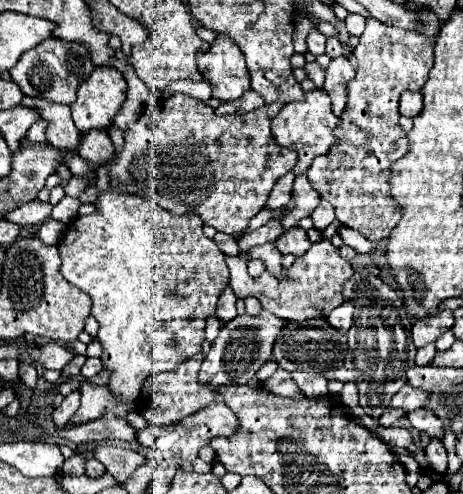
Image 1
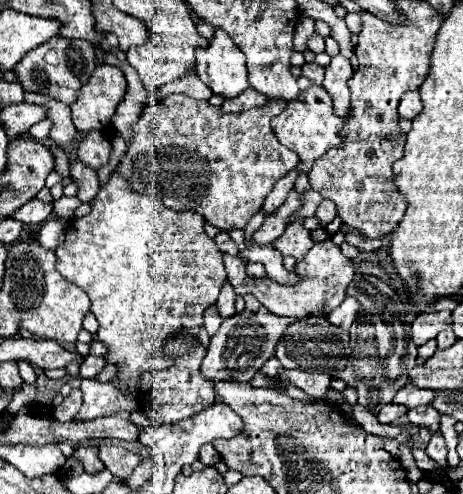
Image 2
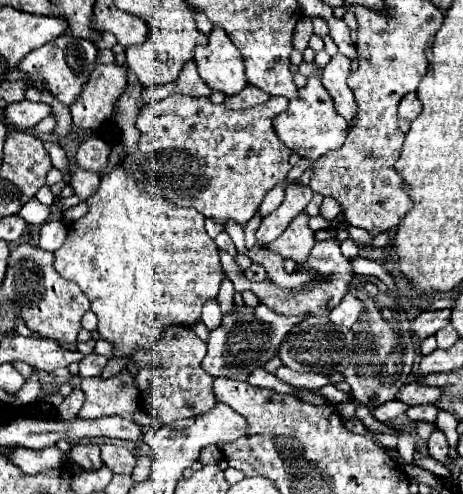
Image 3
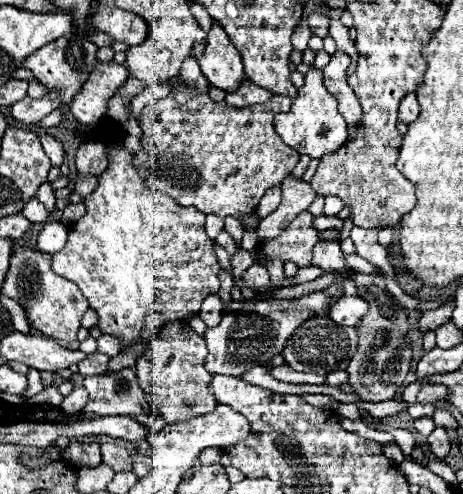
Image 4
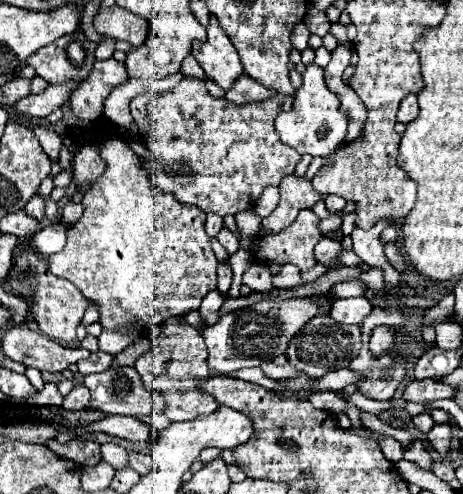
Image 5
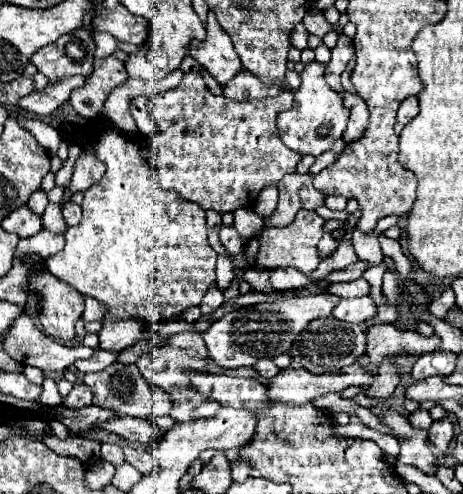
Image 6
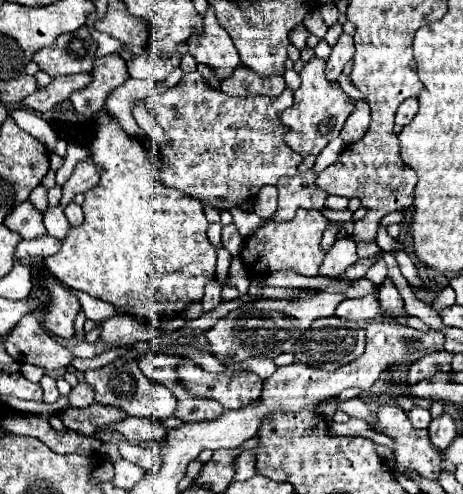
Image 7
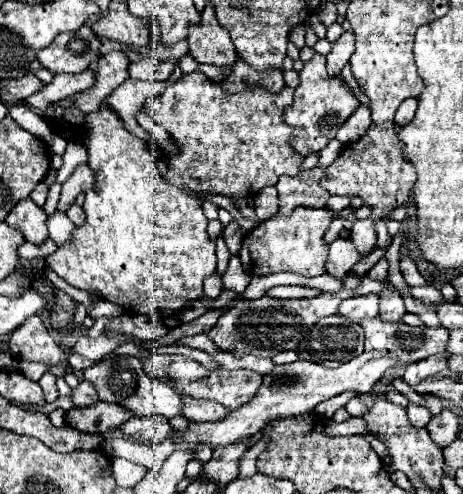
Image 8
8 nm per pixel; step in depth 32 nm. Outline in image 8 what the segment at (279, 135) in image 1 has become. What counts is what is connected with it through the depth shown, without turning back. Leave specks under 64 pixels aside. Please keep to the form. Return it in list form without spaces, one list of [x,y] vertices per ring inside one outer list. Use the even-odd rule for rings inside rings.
[[[314,54],[312,60],[304,62],[300,72],[300,86],[294,92],[294,102],[284,110],[284,122],[296,128],[292,146],[308,156],[312,152],[320,152],[338,132],[338,128],[352,116],[352,112],[360,106],[360,100],[344,86],[340,76],[328,76],[326,72],[326,56]]]

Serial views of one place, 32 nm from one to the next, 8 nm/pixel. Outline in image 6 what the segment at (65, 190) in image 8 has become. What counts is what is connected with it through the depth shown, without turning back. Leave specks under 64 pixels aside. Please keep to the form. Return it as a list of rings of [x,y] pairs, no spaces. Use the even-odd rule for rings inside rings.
[[[86,152],[82,158],[76,160],[74,176],[66,186],[64,200],[68,202],[72,198],[72,194],[76,194],[76,192],[86,192],[92,184],[96,184],[100,180],[102,174],[104,174],[104,164],[98,162],[92,152]]]

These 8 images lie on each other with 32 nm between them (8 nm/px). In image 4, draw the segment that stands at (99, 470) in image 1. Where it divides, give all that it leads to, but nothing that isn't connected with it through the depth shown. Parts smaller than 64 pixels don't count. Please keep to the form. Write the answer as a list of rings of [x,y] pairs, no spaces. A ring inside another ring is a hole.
[[[72,440],[66,448],[58,448],[60,450],[60,454],[62,454],[62,458],[66,460],[66,462],[72,462],[74,466],[88,466],[88,468],[92,468],[92,466],[98,466],[100,462],[102,462],[102,458],[100,458],[100,446],[98,444],[84,444],[84,442],[76,442],[76,440]]]

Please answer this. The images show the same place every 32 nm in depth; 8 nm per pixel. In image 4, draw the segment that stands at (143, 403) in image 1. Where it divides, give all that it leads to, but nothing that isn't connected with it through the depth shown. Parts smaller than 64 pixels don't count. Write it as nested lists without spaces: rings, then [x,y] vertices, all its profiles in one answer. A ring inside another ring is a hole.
[[[180,320],[168,322],[158,332],[158,338],[152,342],[150,350],[136,362],[136,374],[140,378],[140,384],[146,390],[146,394],[150,394],[154,406],[152,414],[158,414],[160,410],[166,422],[172,424],[208,414],[218,406],[214,396],[206,390],[206,384],[210,382],[212,376],[204,368],[204,356],[206,356],[204,338],[196,334],[188,324]]]

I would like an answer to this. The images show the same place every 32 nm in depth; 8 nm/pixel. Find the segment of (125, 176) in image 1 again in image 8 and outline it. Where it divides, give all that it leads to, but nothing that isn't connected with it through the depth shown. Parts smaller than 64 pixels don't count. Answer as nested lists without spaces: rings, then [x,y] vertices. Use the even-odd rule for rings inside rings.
[[[202,72],[184,74],[166,90],[146,102],[146,112],[154,122],[166,128],[172,140],[178,144],[174,156],[168,156],[166,180],[174,186],[186,186],[192,192],[214,192],[230,198],[258,194],[266,186],[274,186],[280,176],[296,176],[304,158],[292,148],[292,128],[284,124],[284,108],[292,104],[294,88],[284,86],[280,92],[264,92],[264,88],[244,88],[244,92],[224,92],[222,82],[206,78]]]

